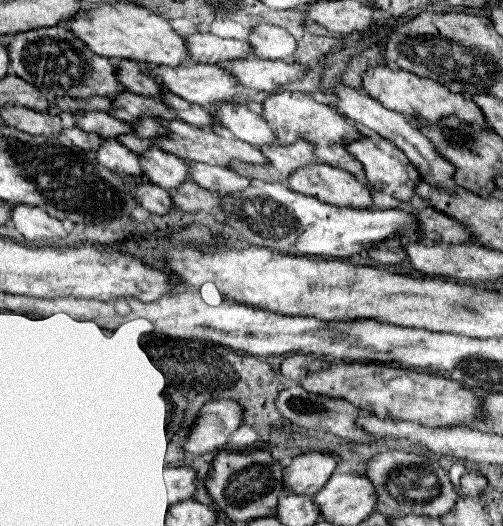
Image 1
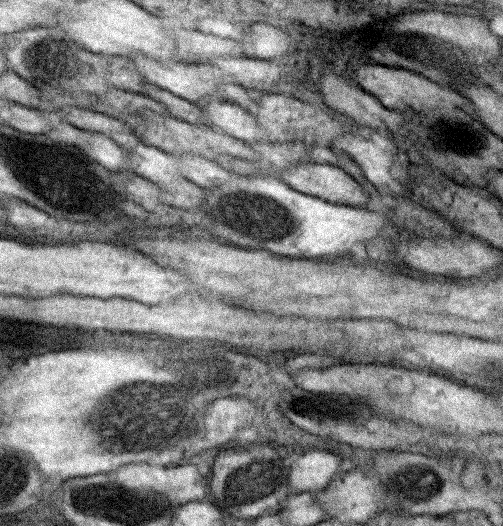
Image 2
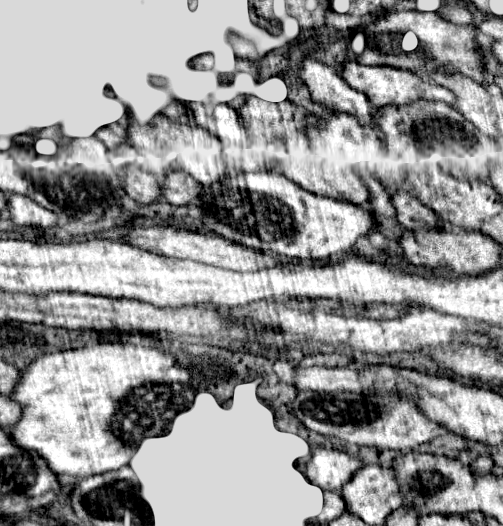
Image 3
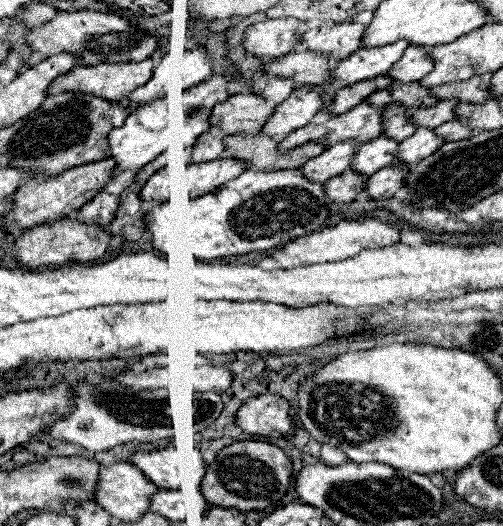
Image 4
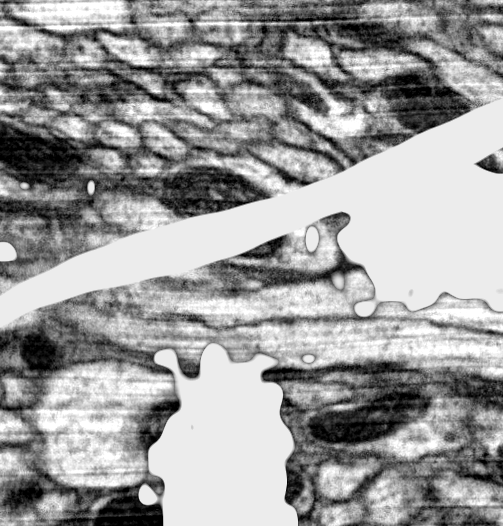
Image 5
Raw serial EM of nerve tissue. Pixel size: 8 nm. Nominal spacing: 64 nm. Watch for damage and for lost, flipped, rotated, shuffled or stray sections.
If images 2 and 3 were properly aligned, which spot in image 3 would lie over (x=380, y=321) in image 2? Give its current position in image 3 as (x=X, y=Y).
(x=388, y=321)

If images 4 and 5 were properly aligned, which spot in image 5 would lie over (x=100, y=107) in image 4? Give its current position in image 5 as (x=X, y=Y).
(x=390, y=93)

